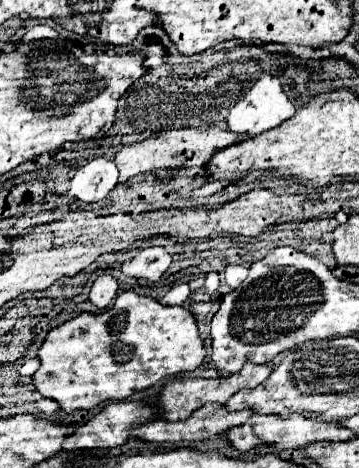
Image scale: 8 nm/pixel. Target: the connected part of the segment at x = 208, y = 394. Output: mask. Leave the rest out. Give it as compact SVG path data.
M244 364L244 368L238 374L226 376L226 378L182 378L182 380L172 380L166 382L160 396L158 396L158 406L160 406L160 416L166 418L168 422L178 422L178 420L186 420L194 410L202 408L208 402L216 402L216 404L226 404L226 400L242 390L242 388L254 388L256 384L260 384L262 380L266 380L266 376L272 372L272 368L268 364L264 366L254 366L254 364Z

